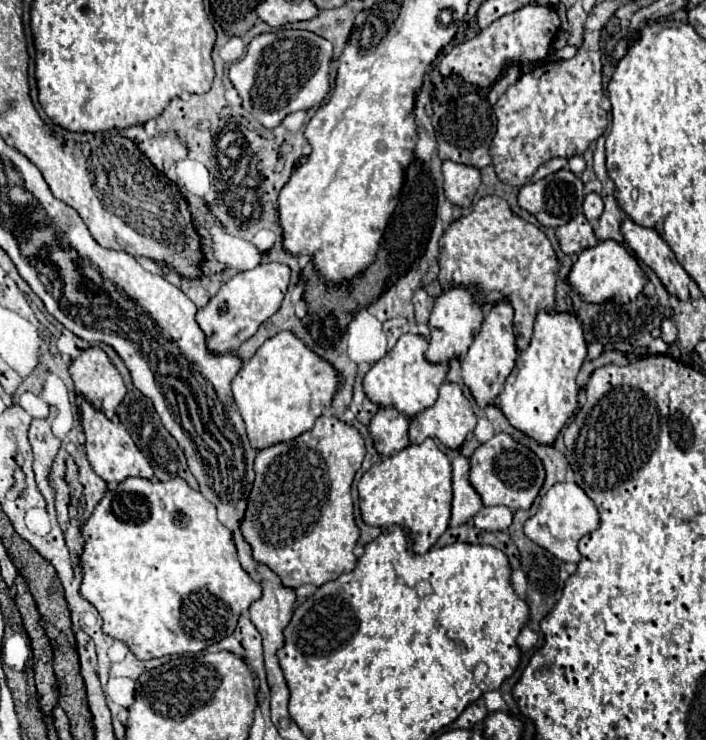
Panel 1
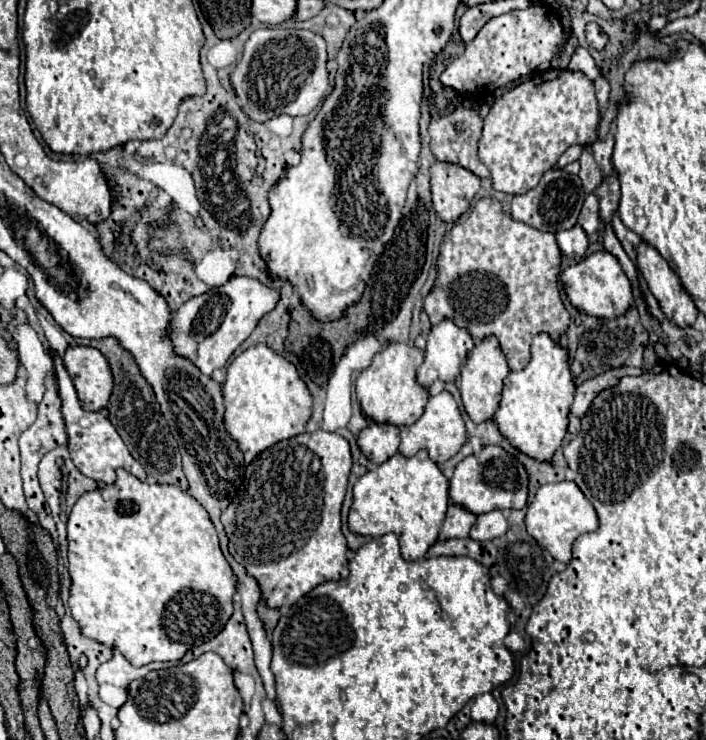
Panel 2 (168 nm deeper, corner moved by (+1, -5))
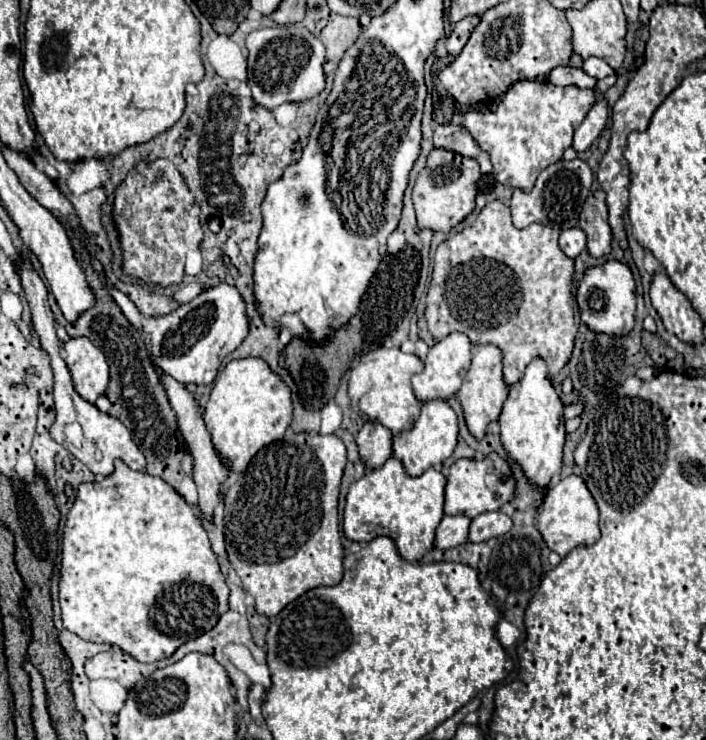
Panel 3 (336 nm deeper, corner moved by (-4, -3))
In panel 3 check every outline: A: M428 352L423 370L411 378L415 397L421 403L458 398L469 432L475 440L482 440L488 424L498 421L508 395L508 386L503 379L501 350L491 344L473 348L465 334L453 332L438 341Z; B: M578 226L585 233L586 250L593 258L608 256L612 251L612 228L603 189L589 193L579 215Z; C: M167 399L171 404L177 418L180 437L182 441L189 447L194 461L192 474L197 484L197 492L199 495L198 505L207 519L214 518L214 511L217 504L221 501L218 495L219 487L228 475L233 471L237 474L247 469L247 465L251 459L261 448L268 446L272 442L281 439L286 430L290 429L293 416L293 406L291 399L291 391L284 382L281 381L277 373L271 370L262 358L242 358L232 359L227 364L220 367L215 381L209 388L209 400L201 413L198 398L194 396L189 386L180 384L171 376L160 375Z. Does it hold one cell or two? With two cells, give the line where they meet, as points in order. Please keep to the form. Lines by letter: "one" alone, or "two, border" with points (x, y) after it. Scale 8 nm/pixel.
A: two, border (473, 348), (468, 368), (462, 377), (462, 382), (456, 396)
B: one
C: two, border (202, 413), (202, 419), (210, 435), (210, 441), (214, 450), (232, 470)

